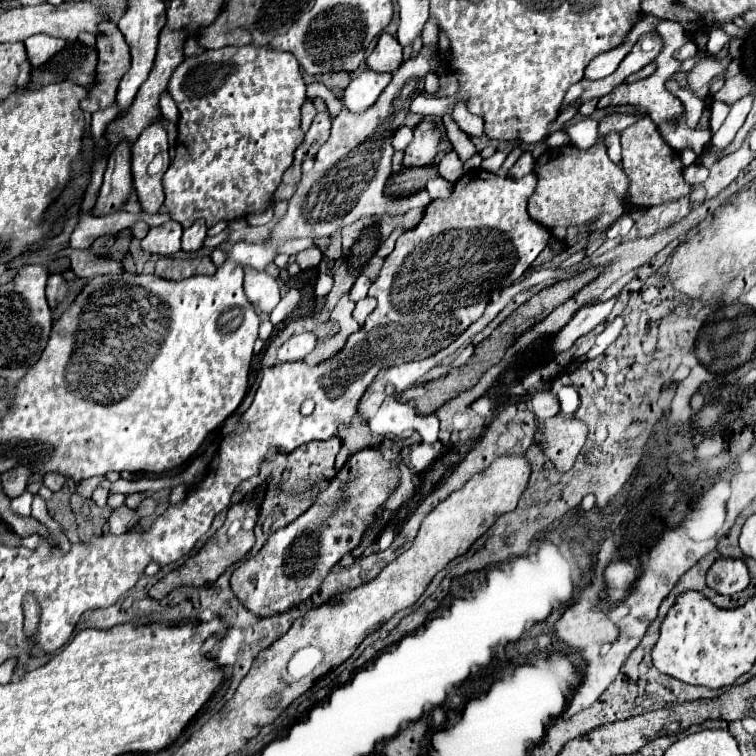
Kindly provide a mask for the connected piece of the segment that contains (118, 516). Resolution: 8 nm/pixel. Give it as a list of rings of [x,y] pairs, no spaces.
[[[123,505],[114,509],[108,519],[110,532],[114,535],[121,535],[130,530],[138,521],[136,511]]]

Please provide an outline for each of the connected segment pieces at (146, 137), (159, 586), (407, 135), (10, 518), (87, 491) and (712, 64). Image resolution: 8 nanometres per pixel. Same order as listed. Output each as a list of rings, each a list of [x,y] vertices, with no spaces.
[[[163,119],[143,129],[131,149],[133,187],[143,211],[157,213],[163,205],[163,175],[170,163],[169,141]]]
[[[237,503],[229,509],[227,513],[227,519],[223,523],[223,527],[205,543],[205,547],[191,559],[185,561],[185,565],[181,565],[179,569],[167,573],[163,579],[159,579],[151,589],[149,589],[149,597],[151,599],[163,599],[165,595],[169,595],[173,589],[177,587],[183,587],[183,585],[193,585],[193,587],[203,587],[203,585],[211,585],[219,579],[219,575],[235,565],[237,561],[241,561],[249,549],[255,545],[255,535],[253,535],[253,525],[247,525],[245,523],[247,517],[245,517],[245,507],[243,503]]]
[[[399,127],[397,133],[393,135],[393,147],[395,147],[395,149],[405,149],[405,147],[411,143],[411,135],[413,135],[413,129],[409,129],[409,127]]]
[[[7,511],[5,521],[13,527],[13,531],[21,537],[21,535],[31,535],[31,533],[39,533],[40,536],[47,538],[49,536],[48,529],[39,523],[33,517],[17,517],[11,511]]]
[[[91,477],[91,479],[85,479],[85,481],[81,481],[77,487],[75,487],[75,491],[81,495],[81,497],[85,497],[85,499],[91,499],[91,495],[93,495],[93,491],[99,487],[103,483],[103,477]]]
[[[721,57],[721,59],[703,59],[699,61],[691,71],[689,71],[689,87],[695,91],[703,85],[709,85],[711,79],[719,77],[727,65],[731,63],[731,57]]]

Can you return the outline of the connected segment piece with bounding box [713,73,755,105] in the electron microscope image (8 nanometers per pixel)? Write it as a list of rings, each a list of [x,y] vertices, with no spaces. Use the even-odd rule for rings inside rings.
[[[739,73],[739,75],[727,79],[725,85],[713,95],[713,99],[723,101],[723,103],[727,103],[727,105],[733,105],[733,103],[739,101],[741,97],[749,95],[749,93],[753,91],[753,87],[755,87],[755,83],[753,83],[747,75]]]

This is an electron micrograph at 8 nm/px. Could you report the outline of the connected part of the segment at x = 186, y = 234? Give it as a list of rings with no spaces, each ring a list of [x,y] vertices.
[[[197,219],[191,227],[183,231],[183,237],[181,237],[183,251],[197,251],[203,245],[205,237],[207,237],[207,225],[201,219]]]

